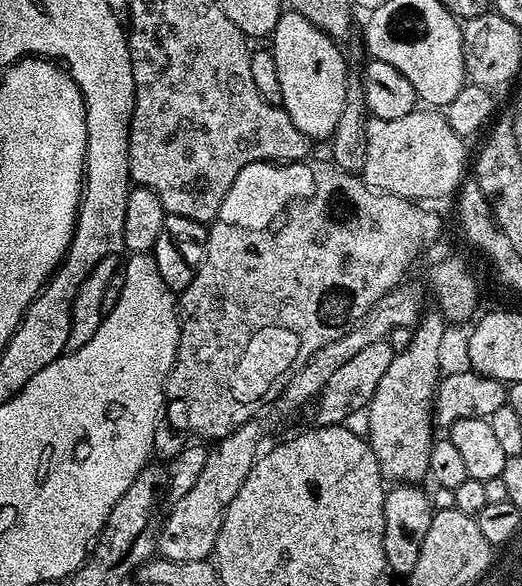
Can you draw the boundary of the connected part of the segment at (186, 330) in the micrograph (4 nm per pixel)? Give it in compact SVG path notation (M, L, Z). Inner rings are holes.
M312 158L308 162L312 168L304 168L304 172L308 172L308 176L312 176L312 188L308 188L308 192L300 192L300 196L292 196L292 200L288 200L288 224L284 224L284 228L276 228L276 232L240 232L240 228L224 228L224 224L220 224L220 228L216 228L216 232L208 228L208 248L204 252L204 260L196 272L196 277L190 282L190 286L186 286L178 296L180 341L175 361L172 363L172 370L165 384L164 422L155 430L153 453L159 459L172 459L195 438L224 439L238 427L259 415L257 412L262 408L260 402L239 403L232 395L230 388L230 376L234 371L232 364L236 364L236 356L240 356L240 348L244 348L244 329L248 328L248 320L244 320L244 296L248 296L248 308L252 308L252 326L259 326L259 324L270 326L271 320L280 320L280 324L288 324L290 327L296 328L296 332L300 332L300 336L304 336L306 343L314 345L316 349L321 348L342 338L342 334L346 334L352 325L358 322L358 318L365 316L381 298L388 292L393 292L395 288L401 287L403 280L400 279L407 274L408 267L416 260L416 255L427 244L432 244L439 238L440 216L428 209L431 207L403 200L401 196L392 196L389 192L378 192L374 188L369 188L359 175L343 172L341 168L337 168L331 162L323 164L320 158Z

